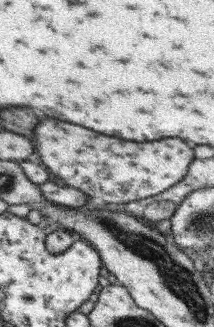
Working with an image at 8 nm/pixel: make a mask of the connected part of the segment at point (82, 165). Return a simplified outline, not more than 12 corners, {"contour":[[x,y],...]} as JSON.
{"contour":[[44,117],[40,161],[99,203],[179,182],[180,139],[132,143]]}

